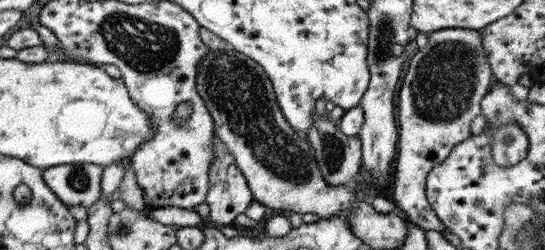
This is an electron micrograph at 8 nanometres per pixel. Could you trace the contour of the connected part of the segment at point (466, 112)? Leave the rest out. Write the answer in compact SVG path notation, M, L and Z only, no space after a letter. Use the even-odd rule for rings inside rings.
M448 28L433 31L428 35L428 43L409 59L406 76L398 92L399 142L396 152L396 172L390 185L390 198L404 212L405 218L424 231L452 233L436 216L426 197L426 180L434 167L439 166L452 148L470 136L470 124L481 114L482 98L489 92L493 71L484 53L481 31L464 28Z

